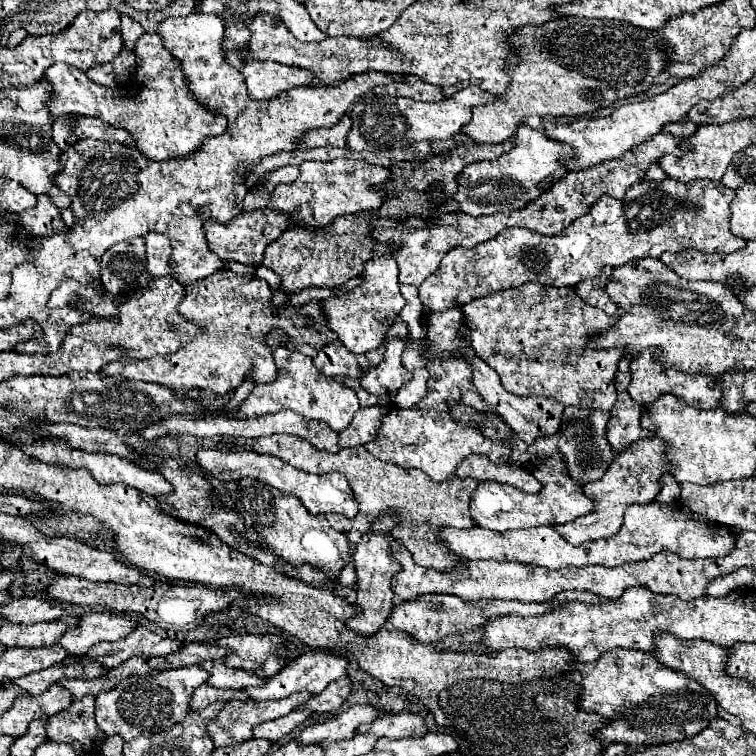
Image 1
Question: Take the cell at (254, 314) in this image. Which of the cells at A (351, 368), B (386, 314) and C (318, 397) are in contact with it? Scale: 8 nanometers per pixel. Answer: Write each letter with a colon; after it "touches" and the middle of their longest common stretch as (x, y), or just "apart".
A: touches (324, 347)
B: touches (327, 320)
C: touches (276, 370)

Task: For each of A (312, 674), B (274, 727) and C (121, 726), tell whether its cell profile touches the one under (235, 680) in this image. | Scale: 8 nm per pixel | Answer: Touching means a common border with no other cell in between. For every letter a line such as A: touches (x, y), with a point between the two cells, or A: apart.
A: touches (255, 686)
B: apart
C: touches (207, 671)

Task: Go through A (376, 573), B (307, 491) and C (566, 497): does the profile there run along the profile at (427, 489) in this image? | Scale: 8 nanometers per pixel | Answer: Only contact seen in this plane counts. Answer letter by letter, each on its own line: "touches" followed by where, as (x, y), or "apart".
A: touches (392, 527)
B: touches (318, 473)
C: touches (469, 505)

